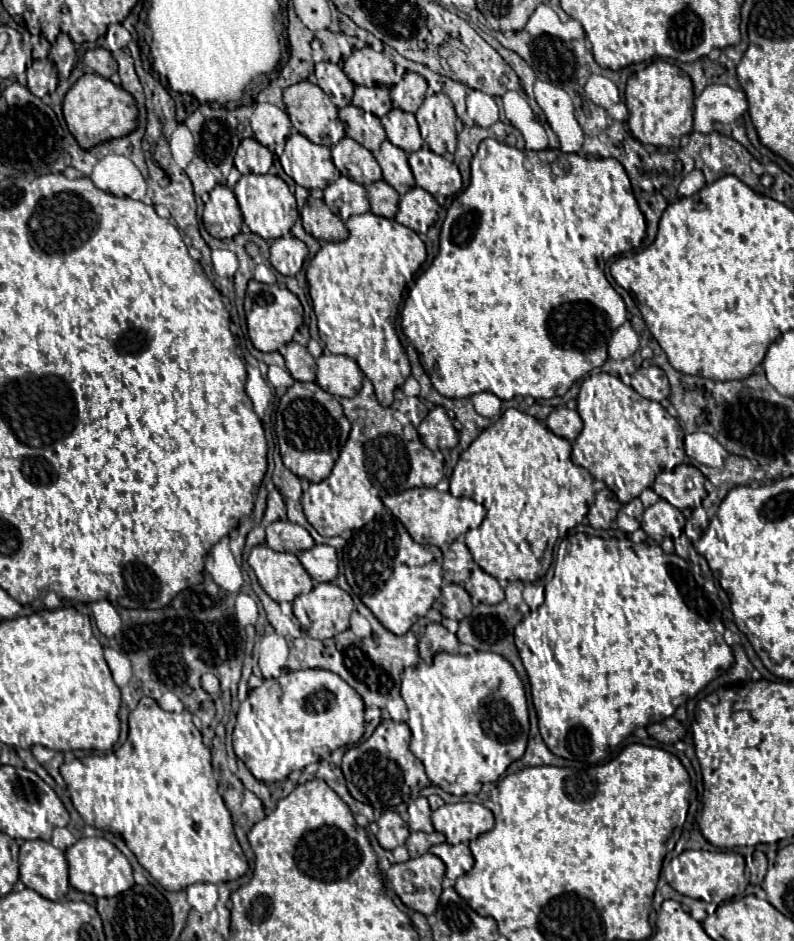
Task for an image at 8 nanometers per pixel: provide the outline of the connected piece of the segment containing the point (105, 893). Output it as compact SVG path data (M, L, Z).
M102 837L78 839L70 849L66 849L66 859L70 867L70 885L82 893L92 893L96 897L116 897L134 887L132 867L128 859Z

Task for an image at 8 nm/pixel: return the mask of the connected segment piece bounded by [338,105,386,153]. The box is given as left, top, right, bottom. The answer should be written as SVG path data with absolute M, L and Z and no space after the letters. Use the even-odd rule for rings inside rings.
M346 105L344 109L340 109L338 115L346 127L348 137L358 141L372 153L376 153L376 149L380 149L382 141L386 139L386 133L384 133L384 127L380 125L380 119L376 115L370 117L354 105Z

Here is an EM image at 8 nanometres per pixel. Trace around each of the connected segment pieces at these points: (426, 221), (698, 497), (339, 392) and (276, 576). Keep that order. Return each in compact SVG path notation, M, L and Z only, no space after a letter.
M414 187L400 197L400 209L396 213L396 221L424 235L436 221L438 209L440 206L435 197L420 187Z
M678 465L656 477L652 489L676 509L694 509L706 497L704 475L694 465Z
M322 353L316 359L316 383L336 397L354 397L362 385L362 371L346 355Z
M256 545L250 551L248 565L262 589L276 603L294 601L300 593L308 593L314 587L312 577L308 577L294 553L278 553L268 545Z

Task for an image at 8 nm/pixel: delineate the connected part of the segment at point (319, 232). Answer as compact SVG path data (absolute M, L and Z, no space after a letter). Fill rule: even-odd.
M308 197L302 209L302 223L306 233L316 237L318 241L344 241L348 237L348 229L344 227L340 217L334 215L322 199Z

